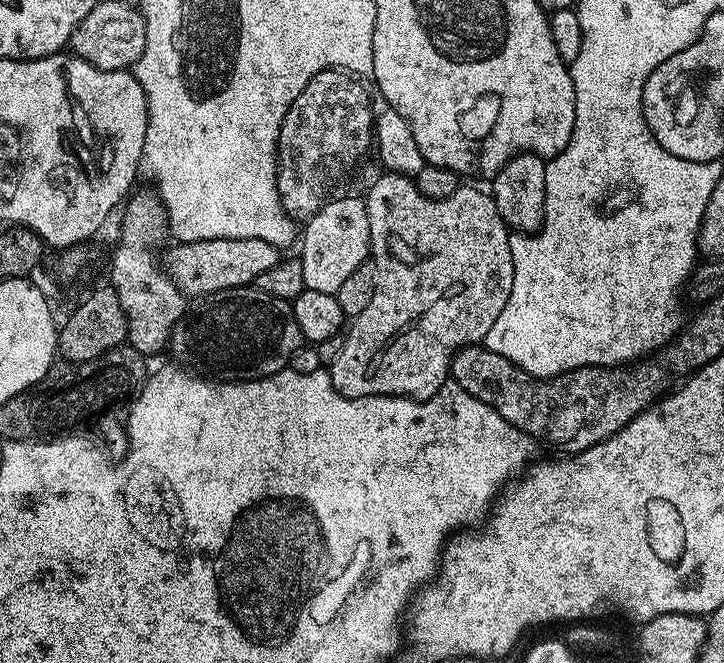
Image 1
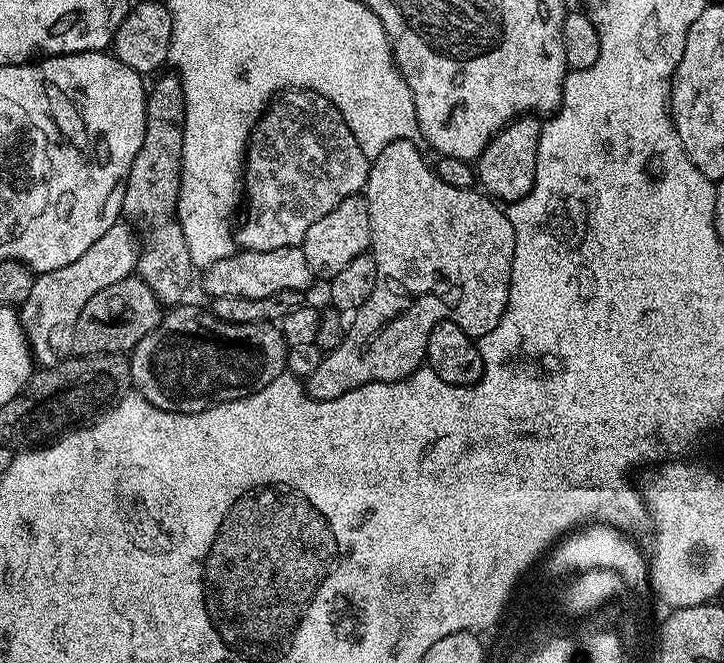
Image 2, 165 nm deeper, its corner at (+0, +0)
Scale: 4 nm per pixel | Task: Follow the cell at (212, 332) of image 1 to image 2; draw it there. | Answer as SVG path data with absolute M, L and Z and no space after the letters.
M181 303L165 311L160 317L160 325L150 330L150 334L146 334L146 338L142 338L142 342L138 342L130 353L132 388L142 398L158 406L158 410L199 412L202 406L213 402L246 398L262 390L262 386L270 386L274 378L285 375L289 346L275 323L233 324L231 320L221 318L215 311L203 312L188 303Z

